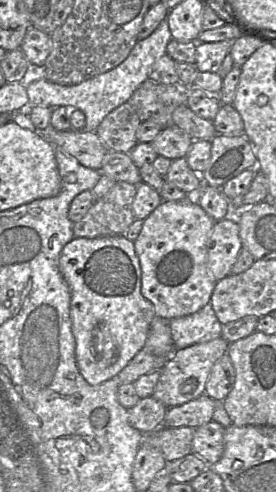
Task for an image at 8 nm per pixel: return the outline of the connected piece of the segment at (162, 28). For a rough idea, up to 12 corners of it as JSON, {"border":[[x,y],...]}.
{"border":[[167,17],[115,68],[77,85],[34,73],[30,106],[81,110],[95,132],[166,54]]}

